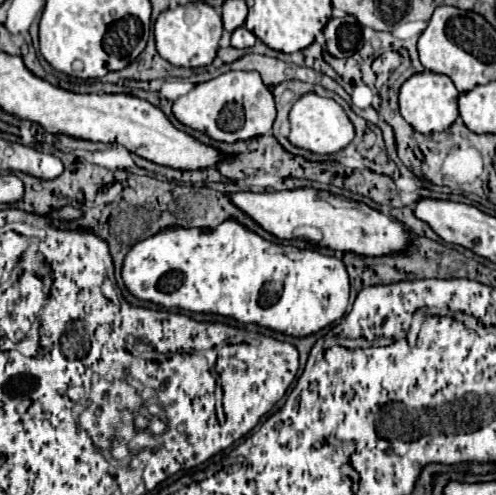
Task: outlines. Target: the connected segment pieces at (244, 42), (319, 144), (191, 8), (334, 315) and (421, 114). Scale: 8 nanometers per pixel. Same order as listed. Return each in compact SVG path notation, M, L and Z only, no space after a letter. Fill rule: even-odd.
M238 27L232 37L230 37L230 45L232 47L238 47L238 49L246 49L246 47L252 47L256 43L256 37L254 33L250 33L246 27Z
M318 93L302 95L294 107L290 109L290 143L302 149L310 149L312 153L326 155L344 149L354 139L354 125L350 123L344 109L330 97L322 97Z
M190 1L186 5L176 5L158 15L154 23L154 39L158 53L178 67L204 67L210 65L218 51L218 41L222 35L222 19L218 11L204 1Z
M226 219L216 229L186 229L174 225L144 241L138 241L138 245L134 245L134 249L126 255L122 277L128 291L142 301L194 313L218 313L224 317L234 317L242 323L258 323L294 337L312 335L338 321L346 313L350 295L350 277L340 259L312 249L270 243L236 219Z
M422 71L406 79L400 87L400 113L418 133L434 133L448 129L458 117L458 91L448 75Z

